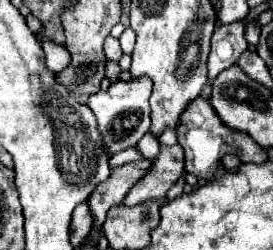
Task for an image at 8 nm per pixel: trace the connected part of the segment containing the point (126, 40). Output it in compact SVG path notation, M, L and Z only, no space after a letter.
M128 26L128 28L122 32L122 36L120 36L120 44L122 44L124 54L130 54L130 52L132 52L134 42L136 42L136 32L132 32L132 28Z

